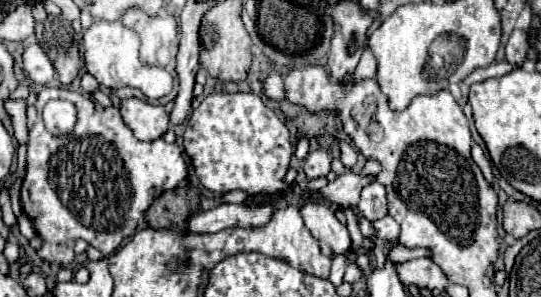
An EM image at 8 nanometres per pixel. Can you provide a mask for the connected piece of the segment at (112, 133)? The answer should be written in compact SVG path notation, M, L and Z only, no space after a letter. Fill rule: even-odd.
M51 87L39 91L37 97L37 123L29 131L29 143L27 143L27 167L25 177L21 185L21 207L23 213L31 219L35 233L43 239L41 249L37 249L37 255L49 263L49 265L69 265L75 257L73 247L77 239L85 239L93 247L97 247L105 257L113 255L121 243L131 237L139 225L139 219L143 217L143 211L149 207L149 203L159 197L167 189L175 189L185 177L187 177L187 165L185 159L175 143L165 143L163 139L155 141L139 141L131 129L123 123L121 113L117 107L95 107L93 99L65 89L65 87ZM51 99L67 99L77 107L77 125L67 135L51 135L41 119L41 111L47 101Z

